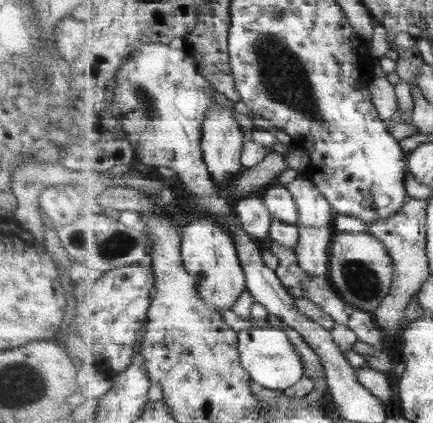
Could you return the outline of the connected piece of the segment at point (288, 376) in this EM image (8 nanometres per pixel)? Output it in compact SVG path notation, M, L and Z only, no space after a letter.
M255 326L243 330L240 333L240 339L242 363L245 370L249 371L252 379L263 387L285 392L285 389L297 385L306 376L304 358L301 357L296 344L283 328L275 329L272 326L258 328Z

